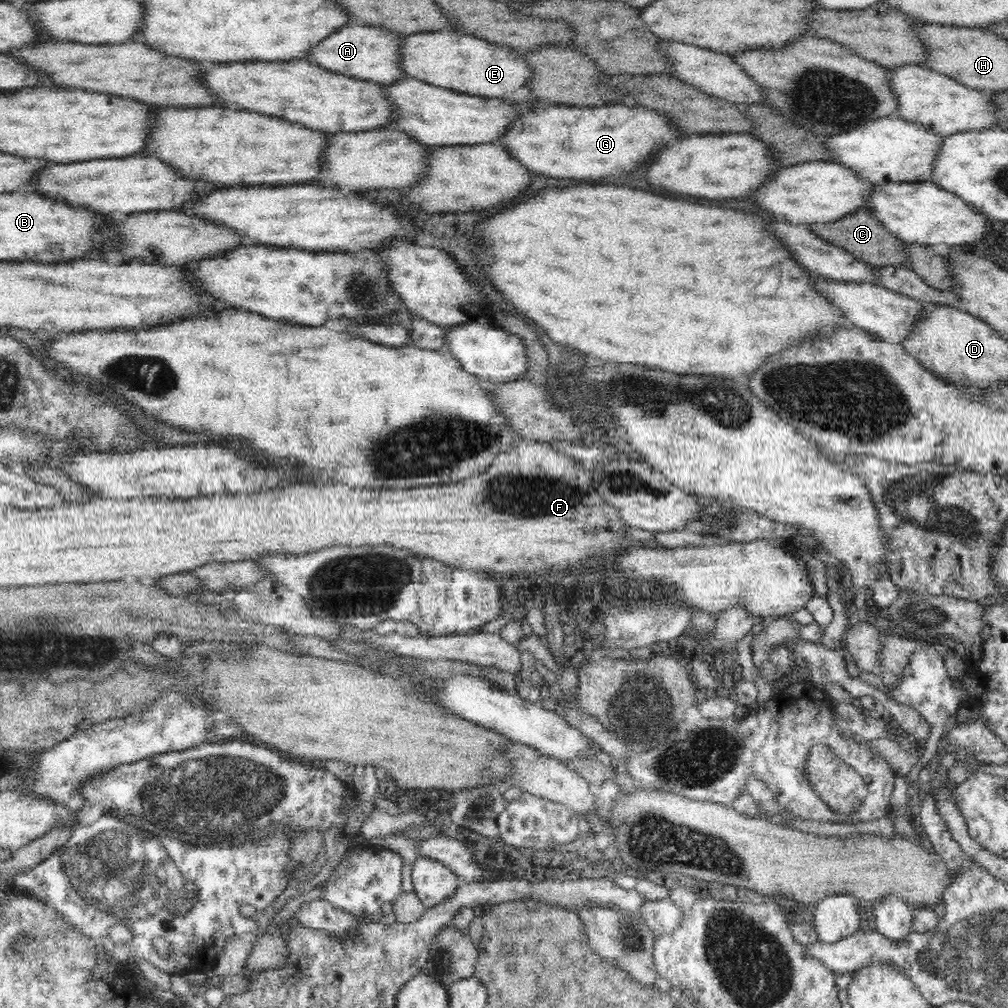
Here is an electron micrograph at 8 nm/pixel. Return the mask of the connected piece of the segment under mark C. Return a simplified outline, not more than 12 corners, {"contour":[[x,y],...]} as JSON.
{"contour":[[867,209],[811,224],[876,268],[909,267],[908,244]]}

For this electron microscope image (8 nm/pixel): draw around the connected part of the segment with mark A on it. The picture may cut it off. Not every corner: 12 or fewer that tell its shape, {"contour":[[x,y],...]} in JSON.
{"contour":[[344,25],[306,58],[346,76],[391,85],[404,36]]}

